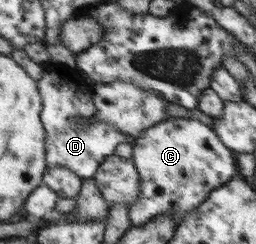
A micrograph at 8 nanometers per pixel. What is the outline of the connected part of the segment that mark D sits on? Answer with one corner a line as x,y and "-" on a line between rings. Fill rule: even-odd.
53,61
47,65
44,74
44,79
39,82
39,85
45,102
42,118
47,128
49,166
52,168
64,166
74,170
82,178
89,179
97,174
98,166
114,154
118,144
137,144
132,136
122,134
110,122
101,120
97,116
93,90
85,82
84,74
79,68
64,62

